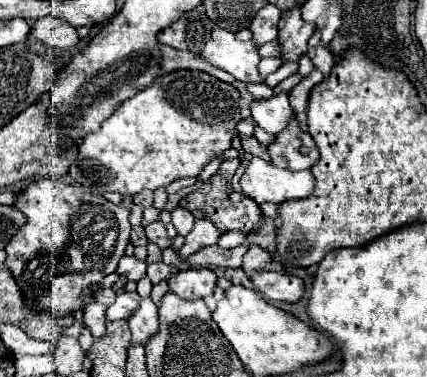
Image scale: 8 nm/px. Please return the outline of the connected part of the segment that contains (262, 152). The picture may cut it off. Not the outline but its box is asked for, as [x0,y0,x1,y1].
[242,136,270,160]

